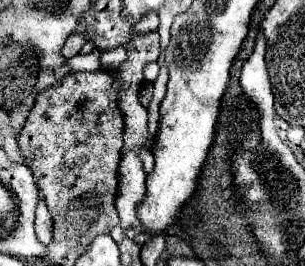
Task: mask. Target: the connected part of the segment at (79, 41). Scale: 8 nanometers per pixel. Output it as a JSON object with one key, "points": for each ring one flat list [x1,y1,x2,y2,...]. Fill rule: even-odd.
{"points":[[70,34,70,38,66,40,66,44,64,44,64,48,62,48,62,56,68,60,68,58,72,58,72,56,76,56,78,52,80,52,80,48,82,48,82,44,86,42,86,38,82,36,82,34]]}

